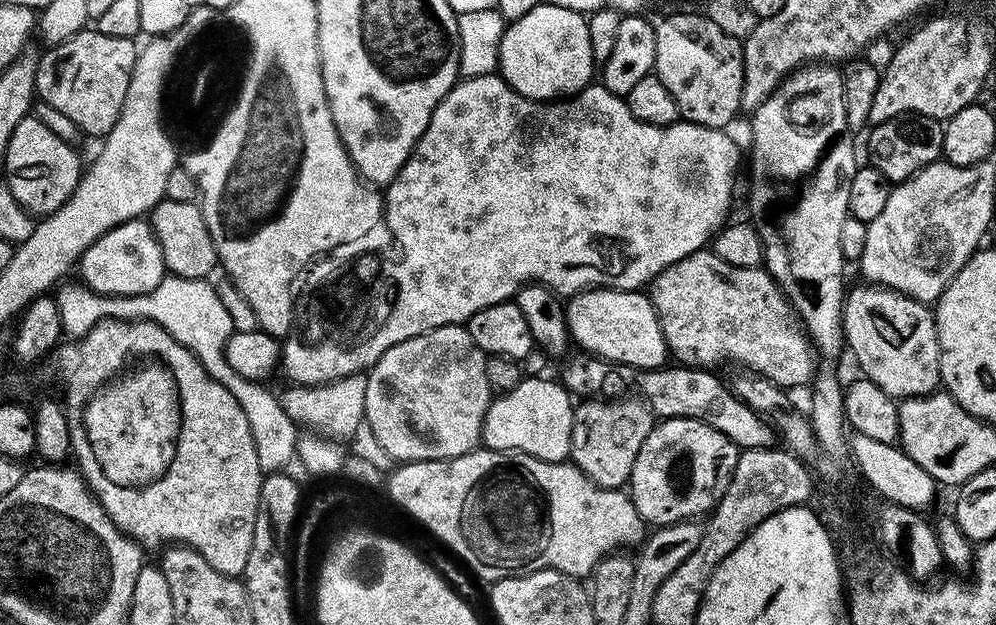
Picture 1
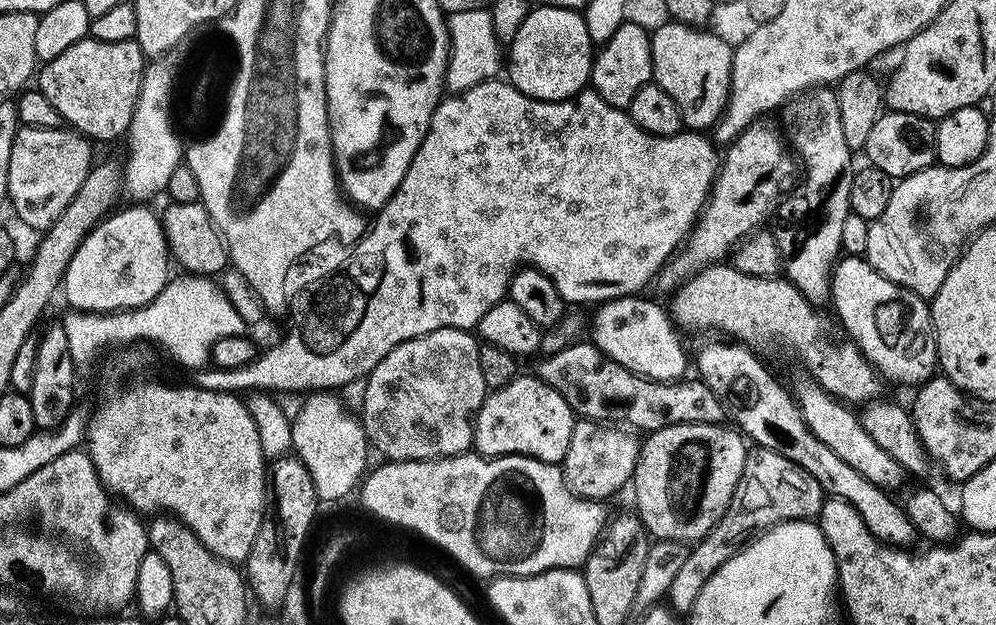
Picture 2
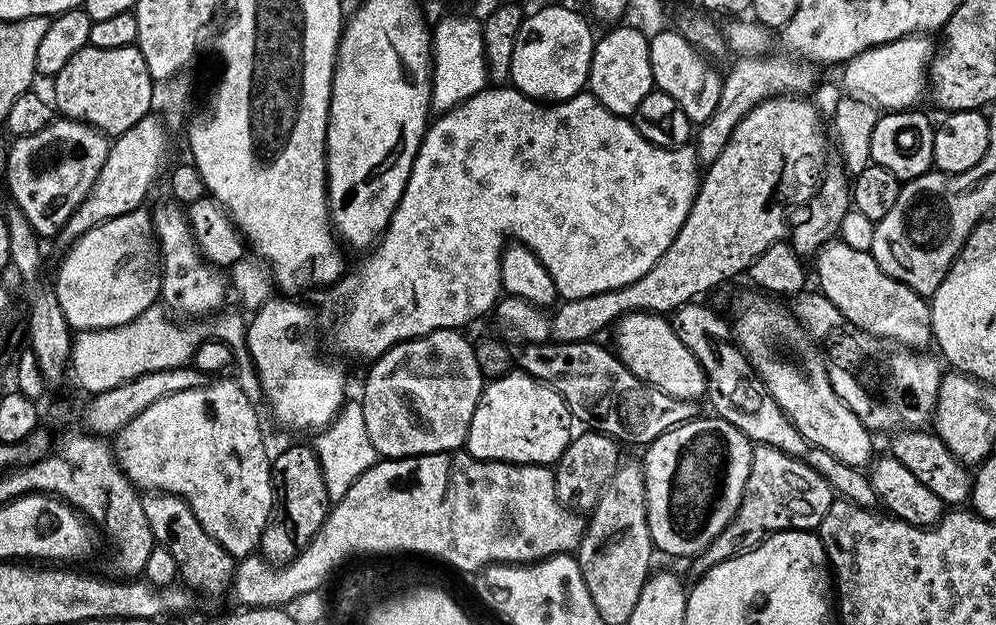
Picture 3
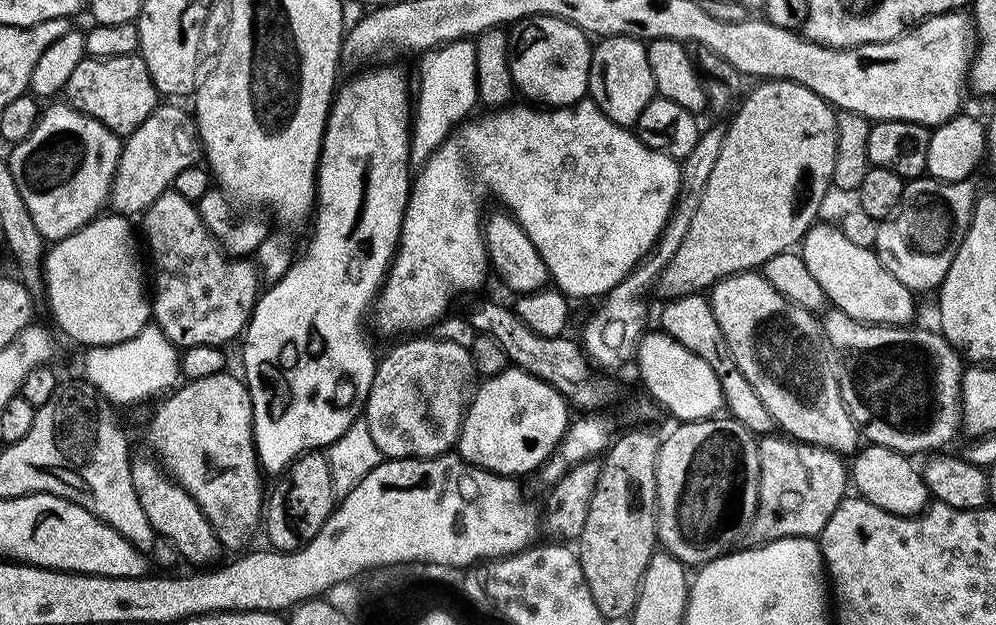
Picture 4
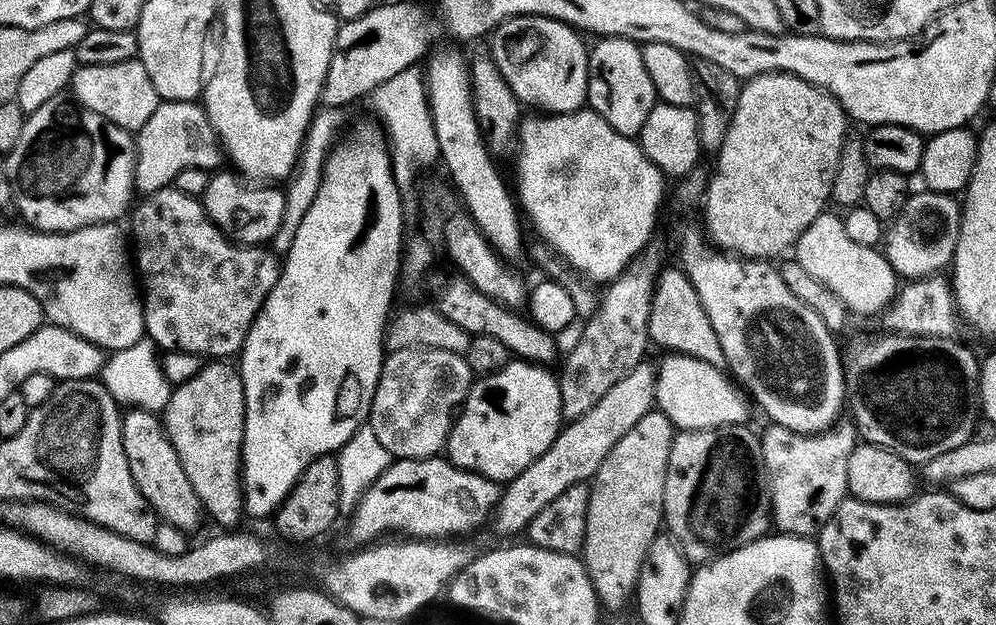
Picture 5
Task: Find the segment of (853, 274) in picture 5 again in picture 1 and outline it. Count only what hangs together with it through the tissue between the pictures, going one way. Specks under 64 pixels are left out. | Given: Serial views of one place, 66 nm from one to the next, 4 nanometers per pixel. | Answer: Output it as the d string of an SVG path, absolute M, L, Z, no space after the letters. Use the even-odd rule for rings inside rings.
M863 286L844 298L844 339L861 368L863 379L874 382L893 398L928 396L941 387L940 347L933 309L891 288Z

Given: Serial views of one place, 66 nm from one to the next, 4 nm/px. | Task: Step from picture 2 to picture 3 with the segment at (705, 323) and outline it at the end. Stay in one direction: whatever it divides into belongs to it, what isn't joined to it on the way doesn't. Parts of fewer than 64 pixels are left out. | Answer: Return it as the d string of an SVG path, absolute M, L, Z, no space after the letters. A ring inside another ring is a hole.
M805 290L791 301L790 311L822 349L830 386L844 405L867 426L869 432L924 430L936 410L940 380L946 371L939 355L928 350L889 346L854 326L819 290Z

